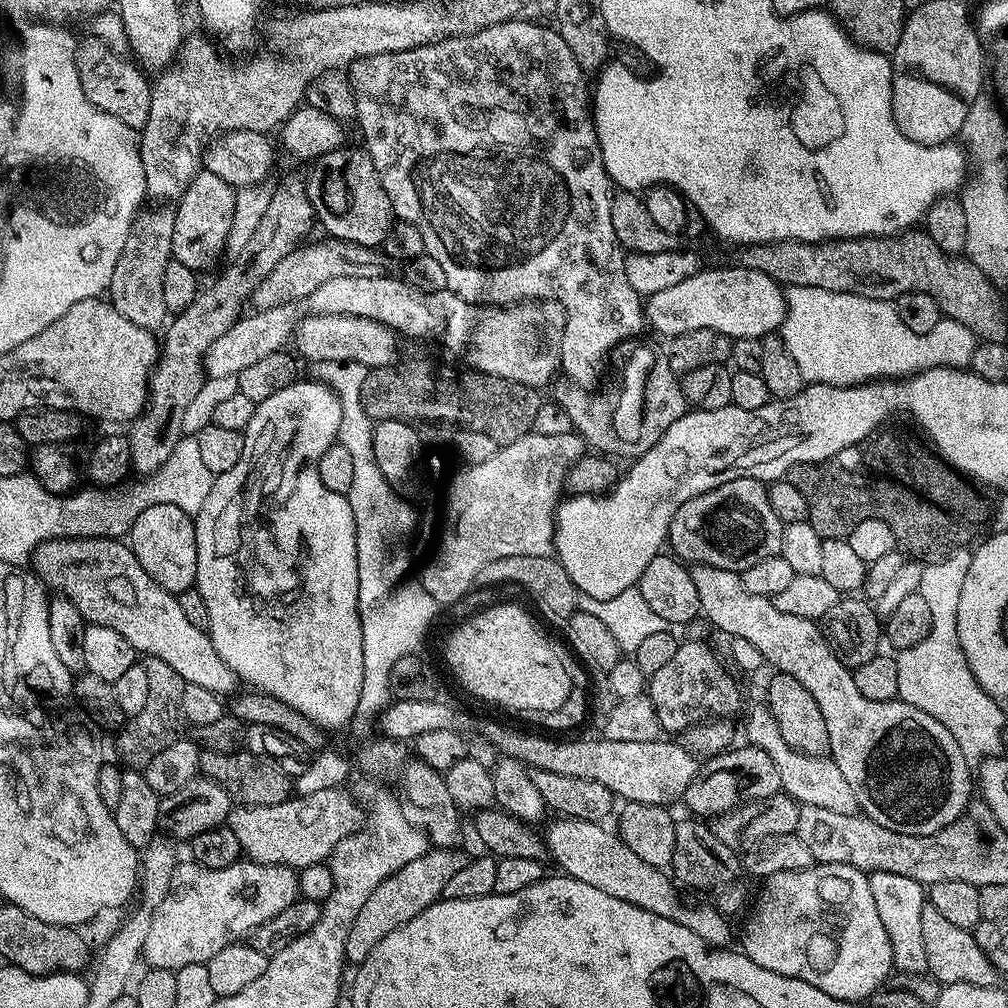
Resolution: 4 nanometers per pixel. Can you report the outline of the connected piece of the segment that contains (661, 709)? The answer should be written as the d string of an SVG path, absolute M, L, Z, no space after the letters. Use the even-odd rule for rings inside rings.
M685 639L666 666L647 677L646 694L654 702L661 729L668 734L683 734L696 724L717 718L735 717L740 708L740 688L736 680L720 665L720 660L703 639Z

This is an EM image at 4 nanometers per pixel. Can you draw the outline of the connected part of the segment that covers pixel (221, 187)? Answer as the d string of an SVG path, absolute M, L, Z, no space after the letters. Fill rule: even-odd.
M202 170L190 182L190 186L180 196L174 211L174 238L172 239L172 258L203 270L207 264L216 260L216 255L225 251L224 243L230 230L231 214L235 206L236 193L232 185L218 178L218 174Z

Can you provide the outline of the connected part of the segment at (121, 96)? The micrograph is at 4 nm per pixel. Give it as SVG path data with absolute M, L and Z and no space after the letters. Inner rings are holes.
M91 34L85 36L85 40L81 39L76 46L76 65L78 82L82 82L86 98L90 98L90 102L94 102L98 110L106 110L106 114L118 118L118 122L126 122L126 126L137 130L144 128L146 118L150 114L152 97L150 80L143 76L145 73L127 55L114 51L97 36Z

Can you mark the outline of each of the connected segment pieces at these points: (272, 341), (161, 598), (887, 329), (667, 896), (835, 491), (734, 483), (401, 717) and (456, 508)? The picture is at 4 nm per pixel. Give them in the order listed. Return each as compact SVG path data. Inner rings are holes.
M385 274L370 278L358 278L357 276L330 278L330 282L322 282L322 286L318 286L318 290L314 290L314 294L310 294L302 300L274 306L270 310L253 311L252 316L241 315L240 320L234 322L234 326L230 326L230 330L226 330L226 334L222 334L222 338L218 338L218 342L214 342L214 346L210 346L210 350L206 350L204 370L207 378L236 377L242 370L246 370L246 366L266 358L266 354L285 351L289 347L290 341L295 337L296 327L301 320L306 316L317 316L318 314L342 314L343 316L370 318L395 330L402 336L403 334L417 336L420 340L428 340L433 336L434 339L441 340L452 352L460 352L465 348L468 351L468 360L472 363L469 365L475 371L513 380L537 390L543 389L543 384L550 383L549 385L551 385L557 379L562 368L560 363L562 324L558 319L558 308L555 303L517 302L507 306L467 304L458 294L453 292L447 290L423 292L410 286L402 278L396 277L395 280L391 274Z
M106 536L51 540L37 548L30 564L53 593L70 598L70 602L78 606L78 614L82 614L85 622L118 630L118 634L122 634L122 638L126 638L137 653L166 662L176 673L182 674L185 684L203 686L221 698L231 697L237 691L238 677L230 666L226 666L226 662L222 662L222 658L218 658L218 650L214 650L211 636L205 629L194 626L194 622L186 619L177 593L162 590L162 586L158 586L158 582L154 582L154 578L142 570L142 562L138 562L135 551L129 545L127 548L119 539Z
M791 286L787 289L786 299L788 309L778 335L784 339L786 350L790 350L794 362L798 362L798 371L801 372L805 385L833 384L839 388L849 388L850 385L873 380L906 378L936 367L964 366L971 363L972 355L978 347L972 331L945 316L926 334L916 334L898 317L893 301L822 290L814 286Z
M556 818L556 821L549 826L546 831L546 843L548 846L548 855L554 861L561 873L566 876L574 877L578 882L586 882L586 886L598 886L598 890L602 890L602 894L610 894L614 898L618 898L622 902L630 902L634 906L638 906L642 910L650 910L650 914L662 914L662 918L670 918L674 922L678 922L682 926L686 926L686 930L694 930L694 934L698 934L698 938L702 938L702 942L711 944L713 948L723 948L731 945L732 928L728 925L729 917L721 912L719 908L708 904L687 904L680 897L681 889L678 887L677 881L663 868L655 868L646 862L642 862L642 858L638 858L638 854L634 854L634 850L630 850L630 846L626 846L626 842L622 842L622 838L615 831L612 832L603 823L595 824L589 820L570 820L567 818Z
M881 426L877 428L876 431L872 432L864 440L859 440L857 444L851 444L850 447L842 449L838 454L832 455L828 459L820 460L816 464L796 463L789 468L784 478L794 484L794 486L798 488L798 491L804 496L809 508L807 520L810 525L814 527L815 532L818 533L823 540L843 539L853 532L854 526L858 526L858 522L866 522L866 518L878 518L882 522L886 522L886 526L890 526L890 530L894 530L897 545L899 545L905 553L911 554L911 552L913 552L913 554L916 555L913 557L916 558L943 558L947 556L949 552L953 552L955 548L963 548L971 545L971 540L983 530L984 526L986 528L990 520L990 504L988 508L987 498L979 492L981 489L977 487L969 477L957 472L947 460L937 455L927 443L924 443L925 445L919 444L919 442L904 428L888 427L889 426Z
M734 478L678 506L666 544L689 565L709 564L739 574L754 566L754 562L762 562L762 558L780 555L784 526L770 504L765 481Z
M441 698L431 700L393 699L379 713L380 728L385 737L401 742L415 742L418 734L429 730L454 730L461 734L479 734L495 746L501 756L514 758L529 769L551 770L554 774L567 774L574 778L590 778L612 791L621 801L633 804L662 804L672 806L679 801L698 771L698 757L683 743L672 738L661 738L650 742L614 742L597 740L551 740L536 732L523 732L520 728L507 728L496 720L479 720L468 712L459 712L452 704Z
M574 430L566 434L538 434L530 431L514 442L497 447L494 458L487 462L461 467L457 471L460 473L448 484L444 509L440 512L440 525L433 530L428 557L420 564L418 579L426 594L430 594L437 605L452 604L474 588L476 572L482 570L486 562L494 562L494 558L510 558L514 554L553 555L556 506L565 491L568 472L585 454L584 440Z

